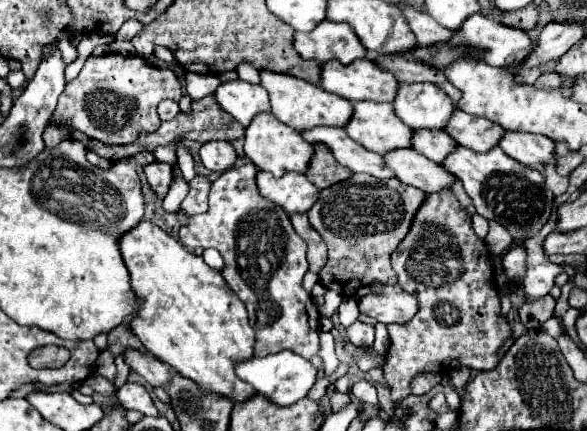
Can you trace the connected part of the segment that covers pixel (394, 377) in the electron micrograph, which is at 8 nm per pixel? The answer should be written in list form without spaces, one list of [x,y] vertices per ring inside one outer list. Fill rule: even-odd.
[[[452,191],[426,197],[426,203],[420,207],[420,213],[412,223],[408,237],[392,253],[392,269],[398,275],[400,287],[406,293],[416,295],[420,305],[416,317],[408,325],[388,325],[392,345],[386,355],[384,375],[390,385],[390,399],[394,405],[400,405],[400,401],[410,395],[410,381],[422,371],[438,373],[440,365],[444,369],[466,365],[470,369],[484,371],[498,365],[502,357],[500,347],[512,337],[512,329],[506,317],[500,313],[500,297],[494,285],[494,273],[488,261],[486,243],[476,237],[470,215],[462,209]]]

